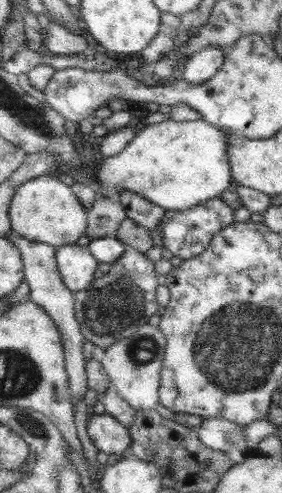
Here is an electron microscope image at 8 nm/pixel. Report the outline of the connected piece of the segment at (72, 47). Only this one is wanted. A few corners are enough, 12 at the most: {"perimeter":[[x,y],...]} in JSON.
{"perimeter":[[59,22],[42,31],[50,54],[77,55],[88,39]]}

